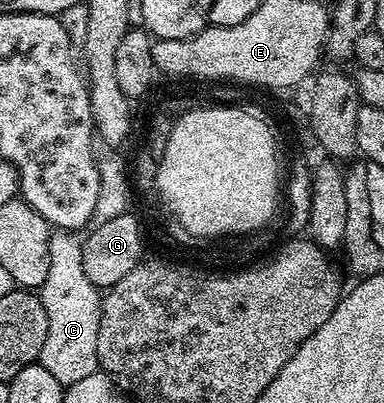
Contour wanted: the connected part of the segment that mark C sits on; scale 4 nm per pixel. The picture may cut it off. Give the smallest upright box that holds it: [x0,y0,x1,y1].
[38,230,101,386]

